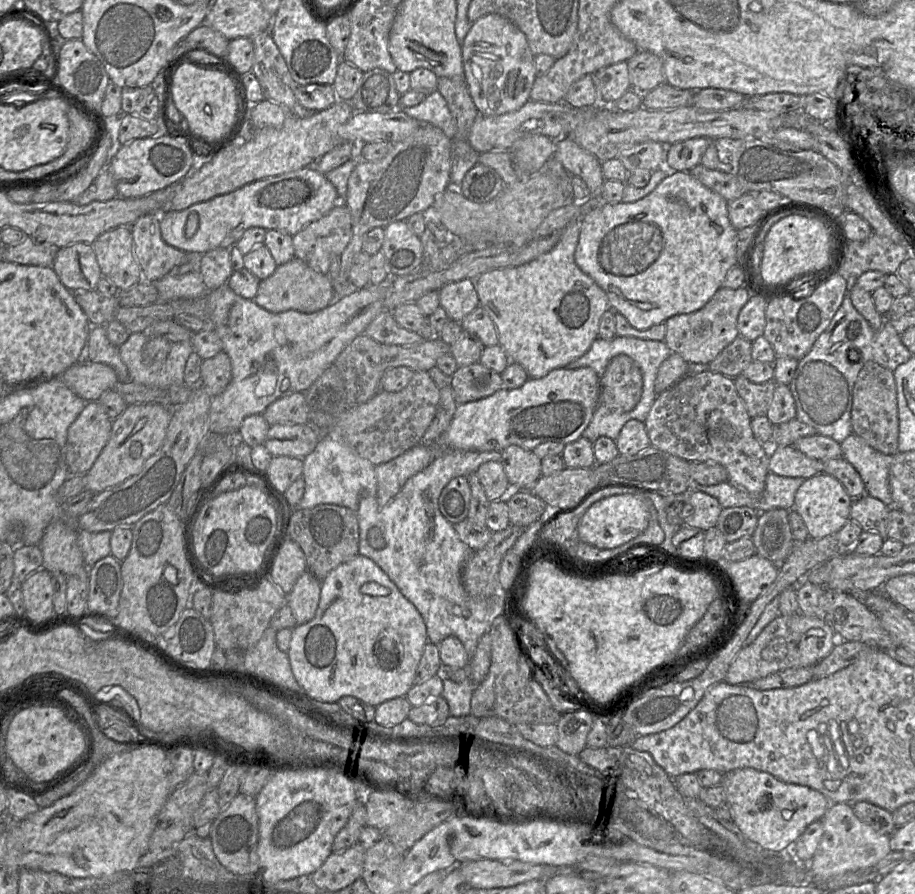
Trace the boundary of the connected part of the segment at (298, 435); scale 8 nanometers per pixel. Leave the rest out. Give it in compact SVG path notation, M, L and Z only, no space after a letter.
M276 424L269 427L263 446L273 456L304 459L317 446L321 436L310 424Z

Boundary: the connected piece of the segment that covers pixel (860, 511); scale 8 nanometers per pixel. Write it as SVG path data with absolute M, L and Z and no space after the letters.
M868 494L852 501L850 518L855 520L863 531L878 532L887 538L888 513L890 507Z

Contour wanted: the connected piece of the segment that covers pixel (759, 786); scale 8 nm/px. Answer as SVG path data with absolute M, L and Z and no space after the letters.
M738 768L723 773L720 783L726 792L732 821L747 840L762 849L787 854L811 823L821 819L831 805L820 791L802 784L785 782L754 768Z

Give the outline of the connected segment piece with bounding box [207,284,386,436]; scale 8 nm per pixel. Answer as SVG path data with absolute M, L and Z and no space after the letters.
M227 285L207 293L209 327L220 337L231 361L232 378L226 389L212 398L210 433L236 436L243 420L262 414L275 400L304 393L343 349L385 309L386 287L371 285L351 290L328 307L314 313L288 310L269 312L254 300L237 295Z

